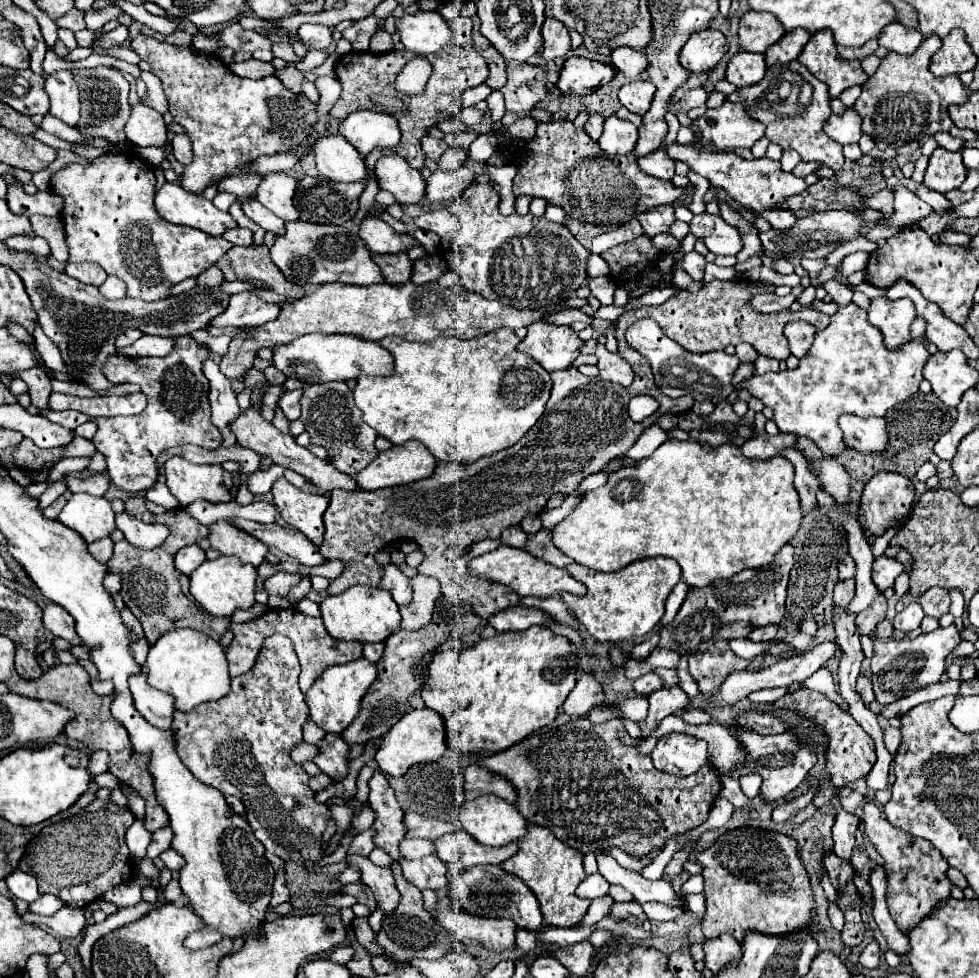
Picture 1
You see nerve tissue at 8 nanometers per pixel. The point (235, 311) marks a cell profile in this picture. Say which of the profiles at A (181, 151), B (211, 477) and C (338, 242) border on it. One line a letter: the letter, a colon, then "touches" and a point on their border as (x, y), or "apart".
A: apart
B: apart
C: apart

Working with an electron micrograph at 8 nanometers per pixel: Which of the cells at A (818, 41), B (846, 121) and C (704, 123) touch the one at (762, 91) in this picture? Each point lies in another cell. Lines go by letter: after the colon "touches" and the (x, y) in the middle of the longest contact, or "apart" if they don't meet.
A: touches (815, 76)
B: touches (825, 132)
C: touches (749, 114)

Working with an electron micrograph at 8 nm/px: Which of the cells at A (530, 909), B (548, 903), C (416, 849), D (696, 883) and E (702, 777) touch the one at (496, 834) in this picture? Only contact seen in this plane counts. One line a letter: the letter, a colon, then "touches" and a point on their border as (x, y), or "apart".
A: apart
B: touches (524, 835)
C: apart
D: apart
E: touches (522, 815)

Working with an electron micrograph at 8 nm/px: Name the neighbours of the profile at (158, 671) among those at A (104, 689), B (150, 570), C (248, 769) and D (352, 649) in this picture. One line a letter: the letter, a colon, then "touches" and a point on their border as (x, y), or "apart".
A: apart
B: touches (186, 627)
C: touches (207, 701)
D: touches (227, 663)

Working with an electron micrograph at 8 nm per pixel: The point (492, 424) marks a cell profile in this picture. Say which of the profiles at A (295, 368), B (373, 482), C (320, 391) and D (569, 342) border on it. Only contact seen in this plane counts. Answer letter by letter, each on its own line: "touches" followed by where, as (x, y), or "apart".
A: touches (392, 360)
B: touches (421, 443)
C: touches (362, 414)
D: touches (531, 357)

